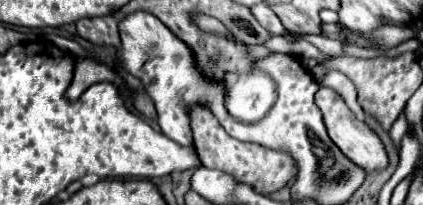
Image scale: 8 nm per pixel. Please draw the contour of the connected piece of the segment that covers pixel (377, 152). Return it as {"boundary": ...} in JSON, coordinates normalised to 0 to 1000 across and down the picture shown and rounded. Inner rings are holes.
{"boundary":[[[759,429],[749,459],[745,459],[745,507],[754,517],[759,556],[764,556],[764,595],[768,595],[768,624],[778,644],[778,673],[797,702],[797,722],[830,780],[839,790],[839,810],[858,820],[863,839],[887,839],[887,829],[910,829],[915,800],[920,800],[920,751],[910,732],[910,702],[901,693],[901,673],[863,605],[863,595],[849,595],[844,566],[825,537],[825,517],[816,507],[816,488],[783,429]]]}

